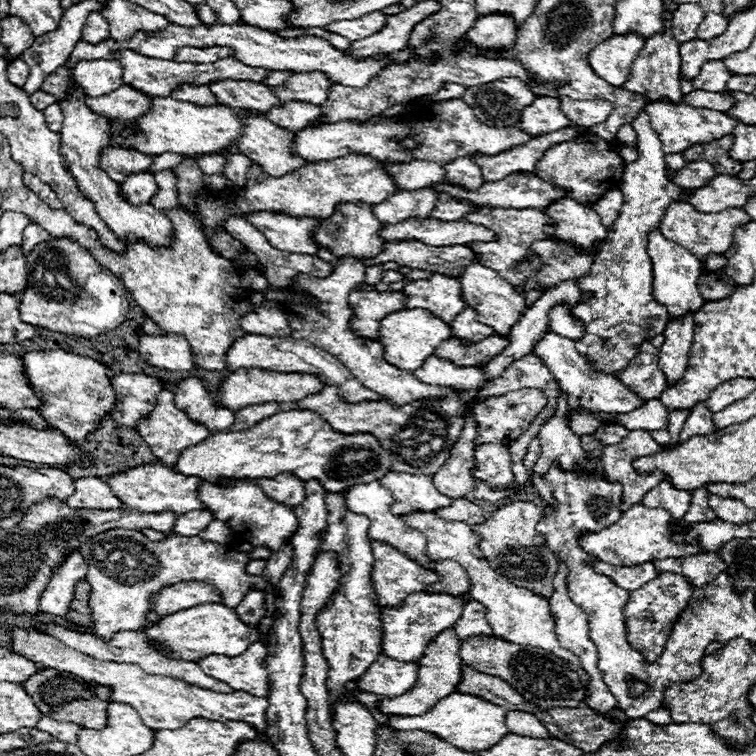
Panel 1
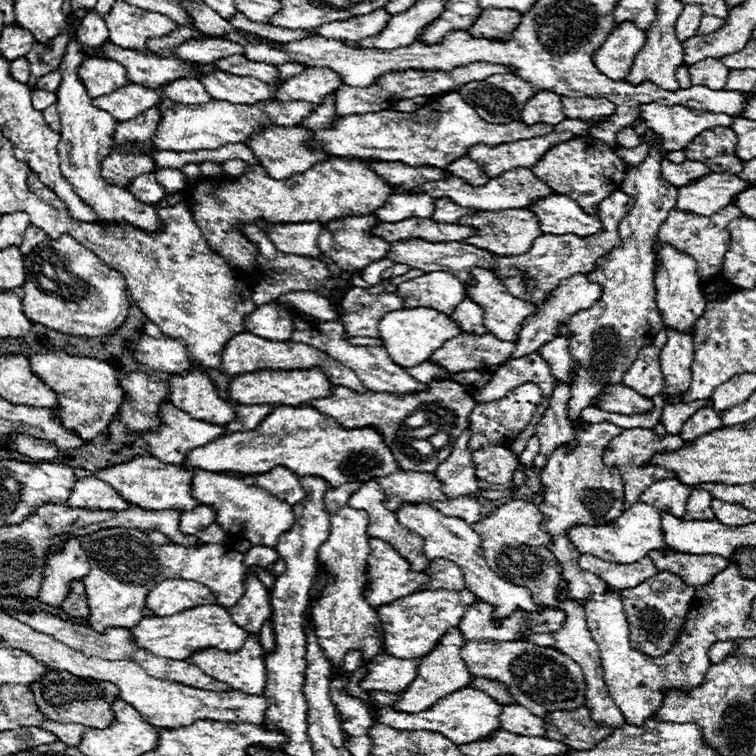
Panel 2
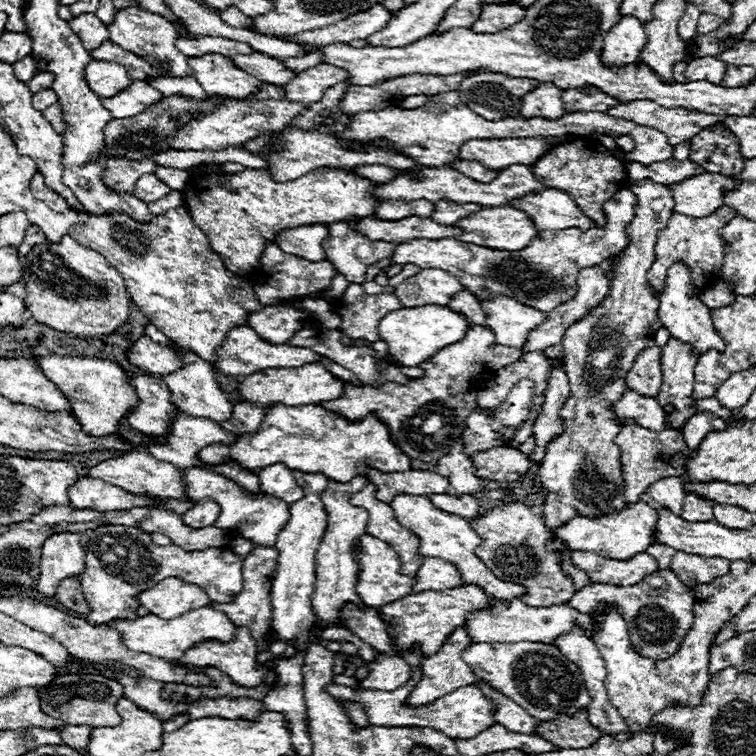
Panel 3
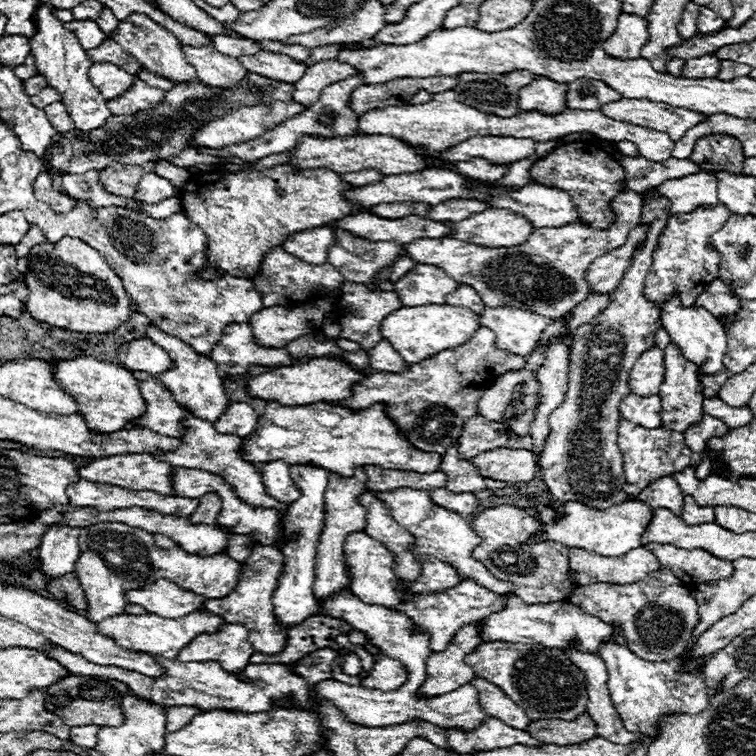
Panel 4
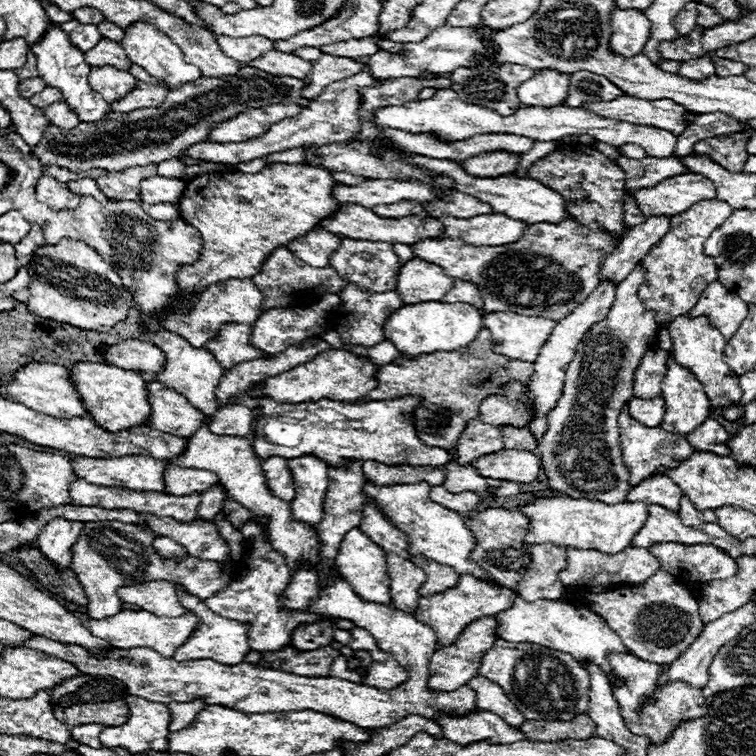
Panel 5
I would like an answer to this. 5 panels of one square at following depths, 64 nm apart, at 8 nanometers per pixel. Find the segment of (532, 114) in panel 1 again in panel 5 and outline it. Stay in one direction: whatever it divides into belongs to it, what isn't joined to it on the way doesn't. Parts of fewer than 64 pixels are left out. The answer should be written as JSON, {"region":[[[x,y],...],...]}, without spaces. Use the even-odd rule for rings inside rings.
{"region":[[[538,72],[530,82],[518,88],[522,106],[560,106],[568,94],[568,76],[554,72]]]}

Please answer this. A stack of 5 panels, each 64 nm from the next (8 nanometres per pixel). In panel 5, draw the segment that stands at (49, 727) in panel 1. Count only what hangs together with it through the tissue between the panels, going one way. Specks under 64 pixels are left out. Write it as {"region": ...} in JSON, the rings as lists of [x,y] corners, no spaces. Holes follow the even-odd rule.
{"region":[[[82,724],[82,726],[74,726],[70,730],[72,734],[72,740],[76,740],[78,744],[84,744],[84,746],[90,746],[90,748],[100,748],[102,744],[98,742],[98,736],[102,732],[102,724]]]}

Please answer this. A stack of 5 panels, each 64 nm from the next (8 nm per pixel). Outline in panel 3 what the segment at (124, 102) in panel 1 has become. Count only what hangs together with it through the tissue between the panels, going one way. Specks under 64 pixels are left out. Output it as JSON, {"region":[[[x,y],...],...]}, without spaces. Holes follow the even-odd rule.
{"region":[[[132,82],[126,90],[114,94],[114,98],[102,98],[102,106],[110,110],[112,118],[130,118],[156,104],[162,94],[146,82]]]}

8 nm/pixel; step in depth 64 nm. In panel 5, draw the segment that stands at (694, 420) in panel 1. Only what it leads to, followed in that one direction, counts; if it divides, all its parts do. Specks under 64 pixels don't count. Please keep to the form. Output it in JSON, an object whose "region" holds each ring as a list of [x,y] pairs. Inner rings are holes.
{"region":[[[706,416],[706,422],[702,422],[702,426],[698,426],[696,430],[692,430],[686,440],[690,442],[690,446],[694,450],[706,450],[706,452],[714,452],[718,456],[728,456],[730,450],[726,446],[730,434],[728,430],[712,416]]]}

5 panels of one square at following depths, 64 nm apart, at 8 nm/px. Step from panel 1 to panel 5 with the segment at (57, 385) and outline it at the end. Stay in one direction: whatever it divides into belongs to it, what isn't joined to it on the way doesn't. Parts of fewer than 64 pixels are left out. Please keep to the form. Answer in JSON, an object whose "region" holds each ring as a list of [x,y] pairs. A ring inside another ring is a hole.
{"region":[[[76,362],[74,366],[70,366],[70,378],[84,406],[88,408],[90,418],[98,422],[100,428],[108,432],[118,432],[122,428],[128,430],[148,422],[150,402],[146,398],[146,382],[142,380],[140,372],[130,372],[100,362]]]}

